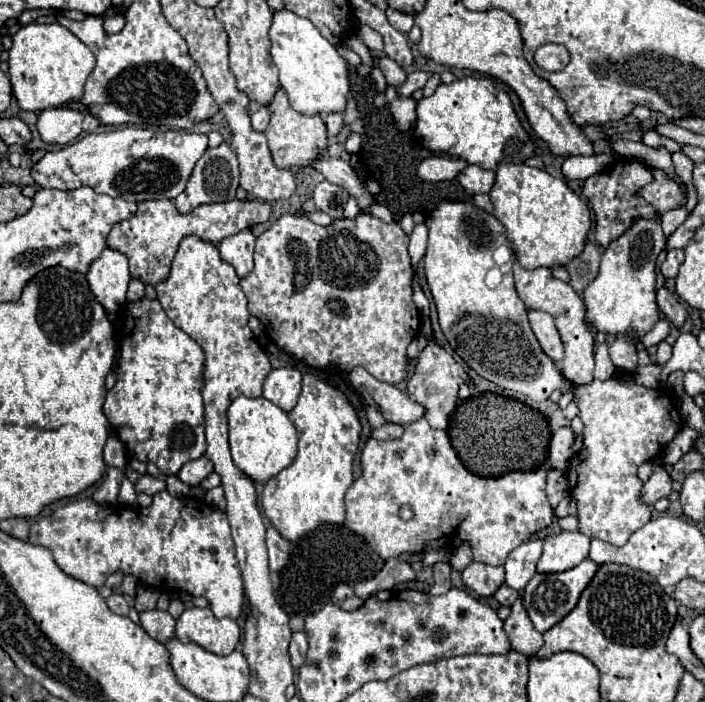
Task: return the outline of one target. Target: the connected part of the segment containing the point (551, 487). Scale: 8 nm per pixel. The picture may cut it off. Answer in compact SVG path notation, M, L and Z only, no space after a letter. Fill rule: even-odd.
M557 469L547 471L547 499L553 509L567 493L569 493L569 483L567 483L565 471L557 471Z

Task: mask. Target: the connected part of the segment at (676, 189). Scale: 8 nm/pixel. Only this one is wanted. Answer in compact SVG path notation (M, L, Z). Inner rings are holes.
M651 169L651 183L641 187L635 195L643 197L657 213L657 217L661 217L665 211L683 207L687 203L685 197L685 187L679 185L677 181L673 181L665 171L661 169Z

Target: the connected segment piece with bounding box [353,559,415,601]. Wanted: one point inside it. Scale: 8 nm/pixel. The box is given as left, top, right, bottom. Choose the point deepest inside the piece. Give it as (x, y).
(394, 571)

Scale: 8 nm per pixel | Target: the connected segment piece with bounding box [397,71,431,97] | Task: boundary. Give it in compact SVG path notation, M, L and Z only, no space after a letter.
M413 71L413 73L409 73L407 79L405 79L405 83L397 87L399 97L411 97L417 89L425 87L425 83L427 83L429 77L431 77L431 73L425 73L425 71Z

